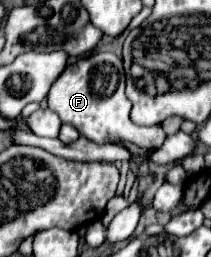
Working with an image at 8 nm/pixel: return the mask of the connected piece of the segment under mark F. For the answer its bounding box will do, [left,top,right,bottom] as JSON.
[48,52,166,148]

